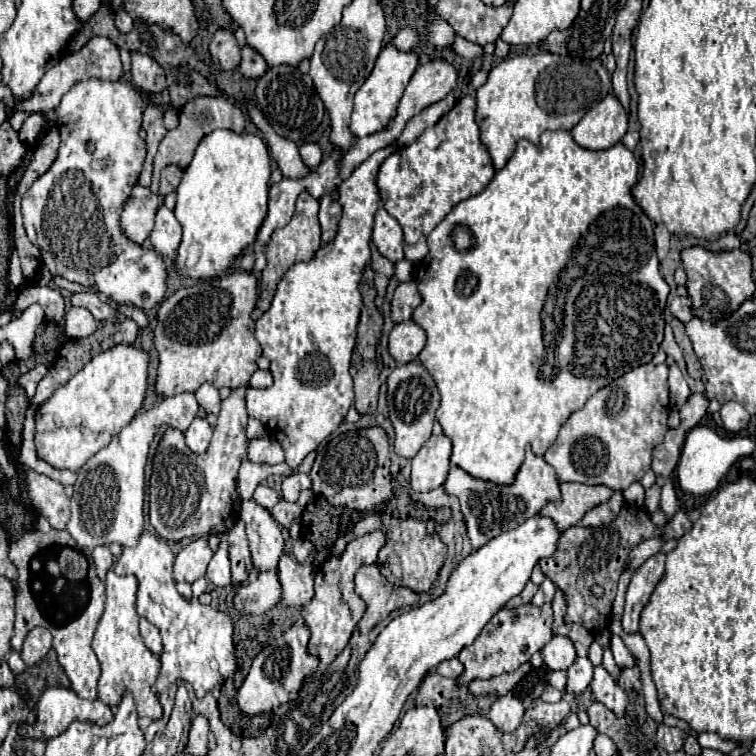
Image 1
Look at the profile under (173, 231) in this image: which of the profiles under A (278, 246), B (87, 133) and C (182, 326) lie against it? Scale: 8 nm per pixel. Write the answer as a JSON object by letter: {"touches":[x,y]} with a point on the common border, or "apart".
{"A":"apart","B":{"touches":[156,251]},"C":"apart"}

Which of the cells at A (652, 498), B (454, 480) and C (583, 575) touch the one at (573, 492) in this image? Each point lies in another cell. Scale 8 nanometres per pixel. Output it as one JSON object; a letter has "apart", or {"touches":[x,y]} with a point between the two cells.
{"A":"apart","B":{"touches":[552,501]},"C":{"touches":[570,527]}}

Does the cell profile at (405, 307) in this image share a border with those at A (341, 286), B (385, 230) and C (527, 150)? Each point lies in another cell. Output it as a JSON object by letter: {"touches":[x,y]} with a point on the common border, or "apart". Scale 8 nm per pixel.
{"A":"apart","B":"apart","C":{"touches":[420,297]}}

